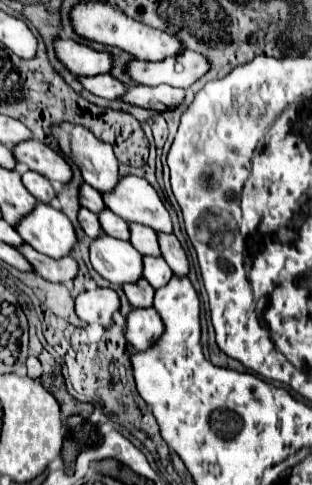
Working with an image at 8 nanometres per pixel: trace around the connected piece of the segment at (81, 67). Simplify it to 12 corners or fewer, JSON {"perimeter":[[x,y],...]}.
{"perimeter":[[54,39],[56,57],[74,75],[108,73],[112,59],[84,43]]}

